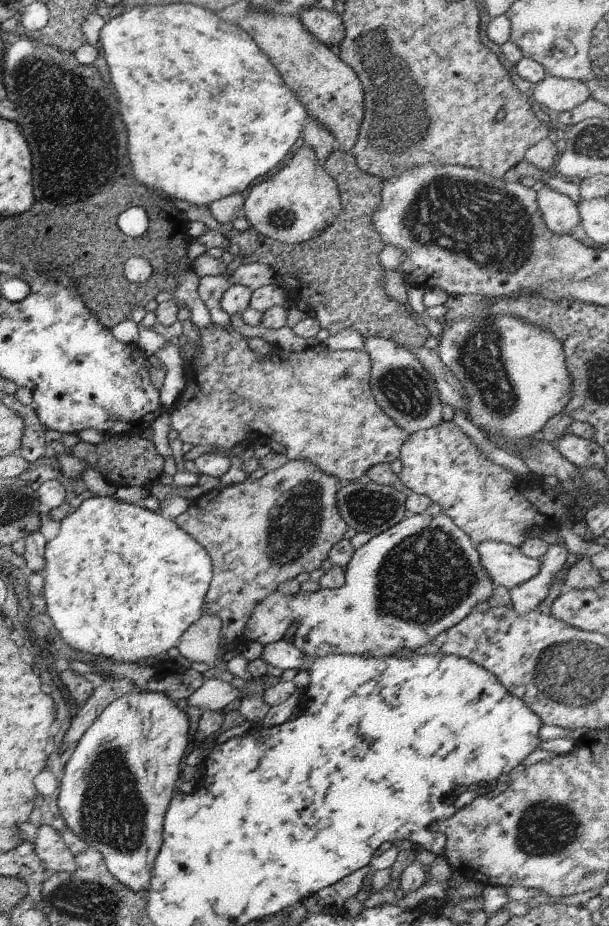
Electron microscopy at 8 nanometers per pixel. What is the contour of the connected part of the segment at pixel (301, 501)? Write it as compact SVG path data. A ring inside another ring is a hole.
M309 458L300 461L290 460L280 468L268 471L267 474L264 474L260 479L252 480L251 478L247 478L243 483L220 487L203 493L193 501L186 512L183 512L173 520L180 528L183 528L190 536L194 537L196 542L199 542L206 549L206 552L210 555L211 561L213 562L213 579L211 580L207 595L205 596L203 616L211 615L212 613L220 615L223 625L221 640L219 642L221 643L223 638L227 638L228 642L230 642L227 649L242 640L247 641L243 636L243 628L247 620L251 617L251 612L254 610L254 607L258 605L261 600L264 600L265 596L274 592L281 582L294 579L298 574L304 572L304 570L306 570L306 572L312 572L312 570L321 567L324 559L328 558L330 549L344 538L347 524L340 516L336 500L340 487L342 487L342 484L334 475L324 472Z

